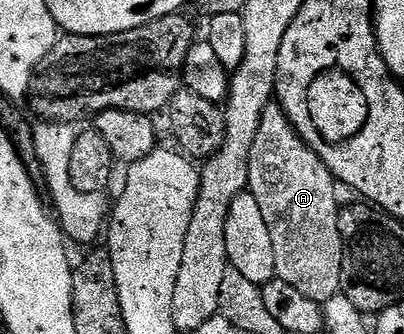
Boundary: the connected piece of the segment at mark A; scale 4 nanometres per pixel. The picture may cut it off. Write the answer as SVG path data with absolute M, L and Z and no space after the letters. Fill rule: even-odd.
M273 101L262 113L254 145L250 145L248 191L262 208L270 242L274 244L276 278L321 305L341 294L344 246L338 233L341 203L334 197L337 181L322 157L302 141L280 104Z

